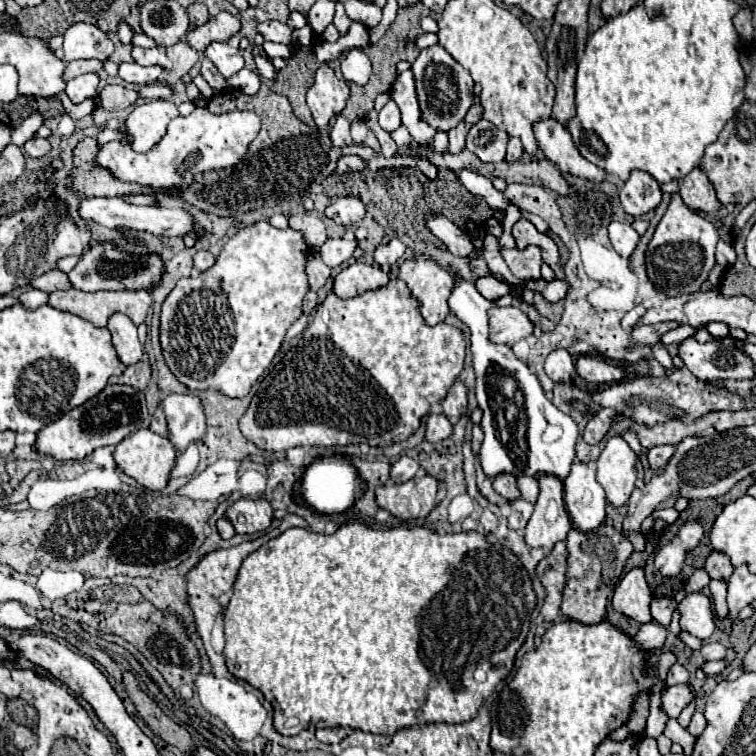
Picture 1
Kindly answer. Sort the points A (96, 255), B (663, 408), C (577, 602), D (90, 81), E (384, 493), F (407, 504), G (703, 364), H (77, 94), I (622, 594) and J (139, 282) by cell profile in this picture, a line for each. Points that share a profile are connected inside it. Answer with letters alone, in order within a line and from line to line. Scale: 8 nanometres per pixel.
A J
B
C
D H
E F
G
I

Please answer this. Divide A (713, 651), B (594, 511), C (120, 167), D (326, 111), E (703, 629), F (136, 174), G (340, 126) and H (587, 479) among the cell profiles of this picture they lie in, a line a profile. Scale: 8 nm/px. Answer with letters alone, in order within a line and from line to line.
A
B H
C F
D
E
G

